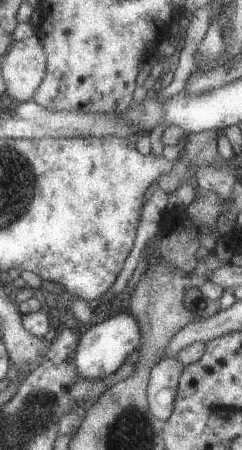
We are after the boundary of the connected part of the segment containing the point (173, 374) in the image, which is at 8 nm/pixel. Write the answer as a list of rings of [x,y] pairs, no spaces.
[[[177,358],[161,359],[153,365],[146,393],[151,412],[165,422],[173,412],[184,364]]]

